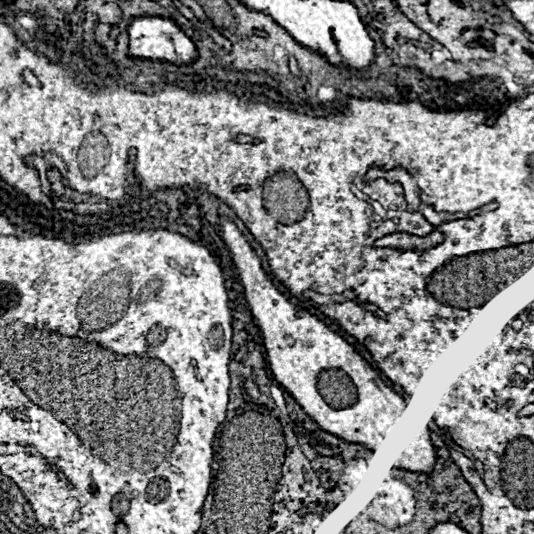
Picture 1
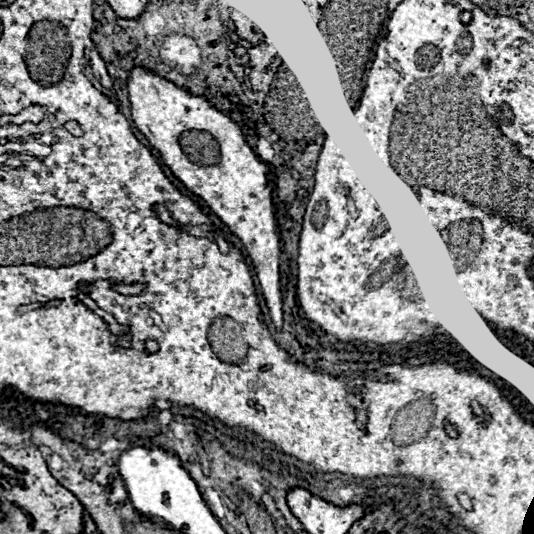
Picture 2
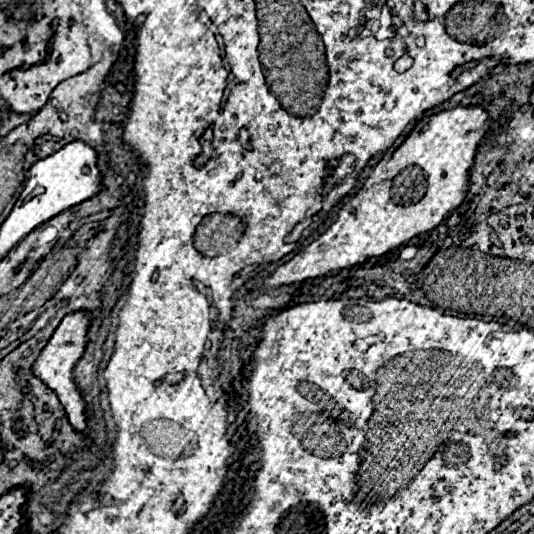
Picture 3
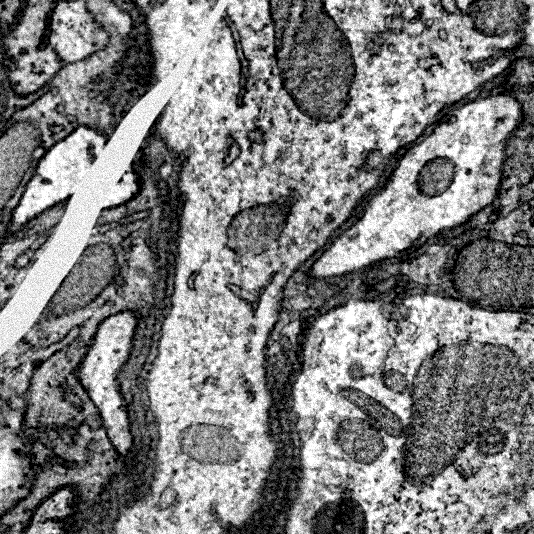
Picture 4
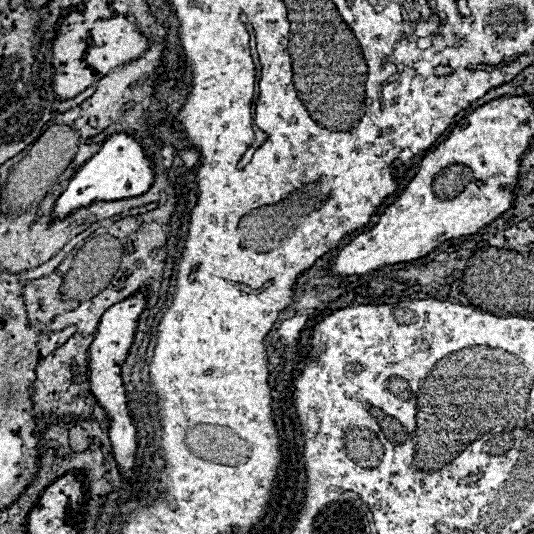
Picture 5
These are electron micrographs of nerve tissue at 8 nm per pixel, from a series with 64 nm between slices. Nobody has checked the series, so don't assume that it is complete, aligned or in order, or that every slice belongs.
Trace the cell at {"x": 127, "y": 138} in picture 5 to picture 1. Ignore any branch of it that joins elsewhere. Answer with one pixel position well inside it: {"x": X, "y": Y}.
{"x": 331, "y": 27}

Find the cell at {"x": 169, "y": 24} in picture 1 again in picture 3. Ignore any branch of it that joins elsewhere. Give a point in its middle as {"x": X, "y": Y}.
{"x": 57, "y": 367}

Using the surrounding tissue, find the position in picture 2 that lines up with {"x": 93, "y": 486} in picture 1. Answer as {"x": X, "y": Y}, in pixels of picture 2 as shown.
{"x": 487, "y": 74}

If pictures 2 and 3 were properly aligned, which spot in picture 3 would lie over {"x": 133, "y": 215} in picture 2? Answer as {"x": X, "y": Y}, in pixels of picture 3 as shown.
{"x": 323, "y": 127}

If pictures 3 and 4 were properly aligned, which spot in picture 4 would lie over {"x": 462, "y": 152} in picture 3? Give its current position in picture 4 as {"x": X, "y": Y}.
{"x": 485, "y": 144}

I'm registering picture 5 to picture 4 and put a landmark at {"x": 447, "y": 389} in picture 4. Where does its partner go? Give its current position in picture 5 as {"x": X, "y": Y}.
{"x": 447, "y": 393}

